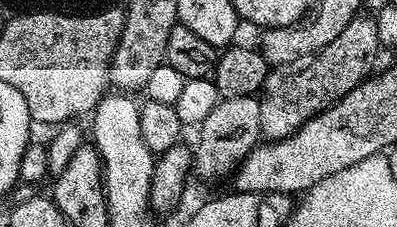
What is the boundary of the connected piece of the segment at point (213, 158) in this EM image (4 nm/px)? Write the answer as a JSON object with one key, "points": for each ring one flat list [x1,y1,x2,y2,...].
{"points":[[259,96,239,97,226,99,221,97,220,102,206,115,206,119,198,127,200,138,194,145,194,173,200,177,224,177,235,174,250,151,261,144,262,111,260,110]]}

